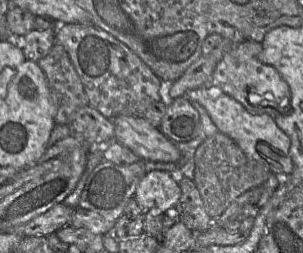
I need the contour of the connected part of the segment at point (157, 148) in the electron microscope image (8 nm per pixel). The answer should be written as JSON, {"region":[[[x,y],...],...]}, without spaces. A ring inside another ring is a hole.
{"region":[[[118,116],[113,119],[114,141],[128,147],[143,161],[177,163],[181,152],[175,142],[143,117]]]}

